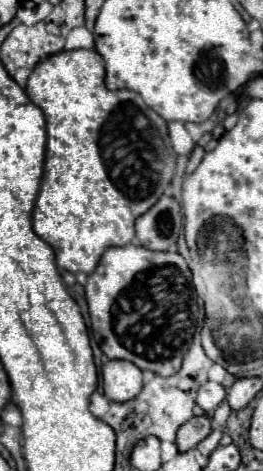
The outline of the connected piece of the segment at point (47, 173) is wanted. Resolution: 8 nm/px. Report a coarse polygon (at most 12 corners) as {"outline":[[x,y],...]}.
{"outline":[[97,50],[41,60],[33,230],[91,274],[175,172],[167,122]]}

